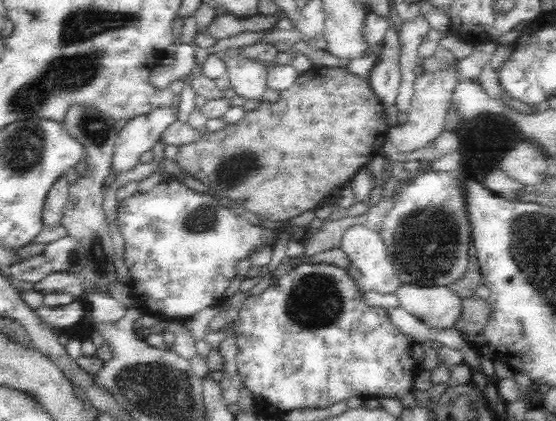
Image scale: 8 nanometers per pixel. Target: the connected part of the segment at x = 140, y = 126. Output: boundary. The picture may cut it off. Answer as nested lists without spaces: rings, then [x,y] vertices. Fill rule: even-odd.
[[[175,101],[129,119],[115,141],[113,172],[120,173],[139,164],[139,154],[153,148],[158,134],[177,121],[178,112],[179,101]]]

